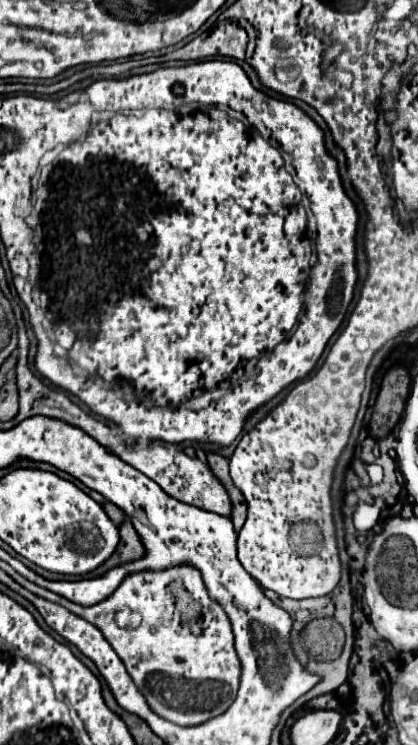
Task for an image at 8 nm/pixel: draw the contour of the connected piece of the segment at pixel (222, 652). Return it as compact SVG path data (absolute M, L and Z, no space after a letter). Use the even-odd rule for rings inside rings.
M175 566L159 572L129 574L107 600L95 606L69 602L67 598L55 596L23 576L17 582L29 592L57 602L95 624L123 660L131 680L157 716L179 726L195 726L225 712L235 700L239 688L239 658L233 648L231 624L223 608L209 598L201 574L195 568ZM173 584L181 584L185 592L189 592L189 614L181 614L177 608L173 600ZM115 614L119 626L127 628L117 626ZM195 622L199 622L199 634L193 632L197 630Z

